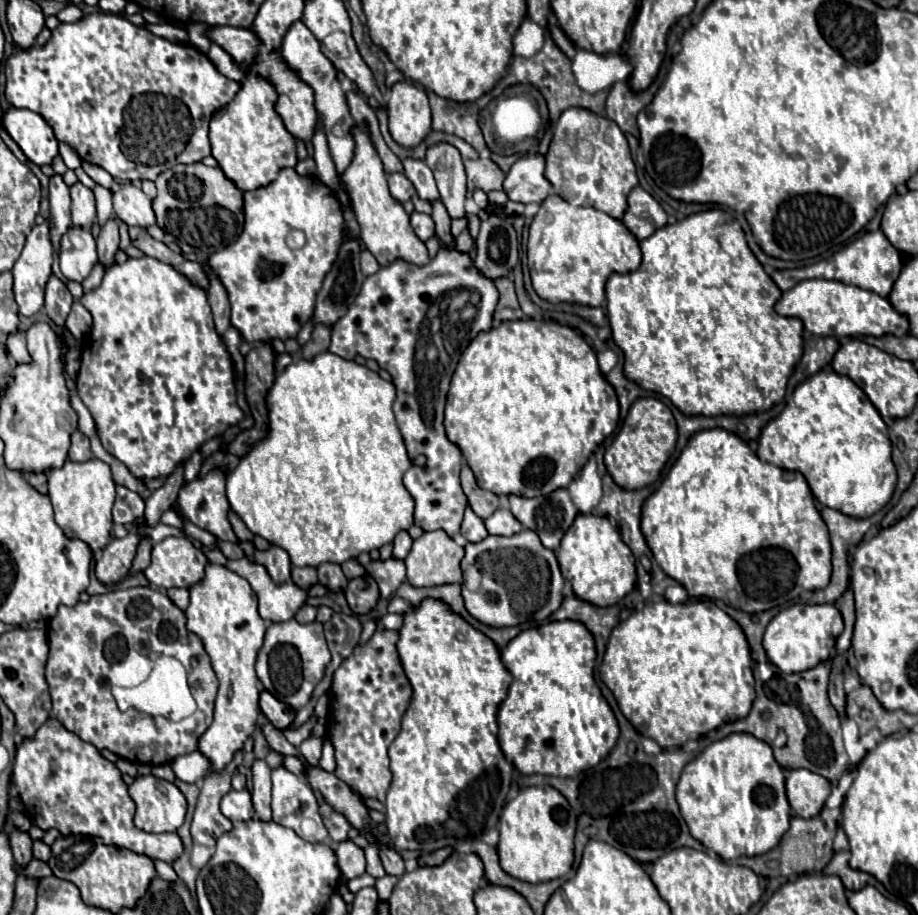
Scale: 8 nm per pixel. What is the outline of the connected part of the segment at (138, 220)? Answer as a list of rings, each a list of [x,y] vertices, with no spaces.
[[[132,183],[116,185],[112,189],[114,197],[114,213],[126,223],[126,225],[142,225],[148,227],[156,223],[152,201],[144,195],[142,189],[134,187]]]

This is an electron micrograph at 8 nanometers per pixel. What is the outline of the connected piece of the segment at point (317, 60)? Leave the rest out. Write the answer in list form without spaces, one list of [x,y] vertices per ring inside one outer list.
[[[302,21],[292,23],[292,27],[288,29],[288,35],[284,35],[282,57],[314,89],[314,103],[316,103],[316,109],[318,109],[320,119],[324,123],[324,131],[326,131],[328,145],[330,145],[330,155],[336,163],[338,173],[342,173],[348,167],[348,163],[352,159],[352,153],[354,153],[354,141],[352,141],[352,135],[350,135],[350,127],[354,123],[352,123],[352,115],[350,115],[348,105],[346,105],[344,91],[342,91],[342,87],[336,79],[336,67],[322,53],[320,41],[312,35],[312,31],[308,31],[308,27]]]

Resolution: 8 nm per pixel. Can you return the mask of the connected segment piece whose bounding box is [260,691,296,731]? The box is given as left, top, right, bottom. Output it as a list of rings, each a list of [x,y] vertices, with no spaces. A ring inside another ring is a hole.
[[[262,691],[262,693],[260,693],[260,711],[264,713],[264,715],[270,719],[270,723],[272,723],[276,729],[280,729],[280,731],[288,729],[288,727],[292,725],[292,721],[294,721],[294,715],[296,715],[292,707],[280,703],[280,701],[274,699],[268,691]]]

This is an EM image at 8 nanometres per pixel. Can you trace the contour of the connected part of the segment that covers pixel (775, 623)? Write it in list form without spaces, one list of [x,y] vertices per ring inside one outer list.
[[[796,603],[788,609],[780,611],[766,627],[764,633],[764,649],[768,653],[768,659],[784,673],[802,673],[816,663],[828,661],[832,655],[832,649],[836,647],[836,639],[842,633],[844,623],[840,611],[830,605],[808,605],[808,603]]]

